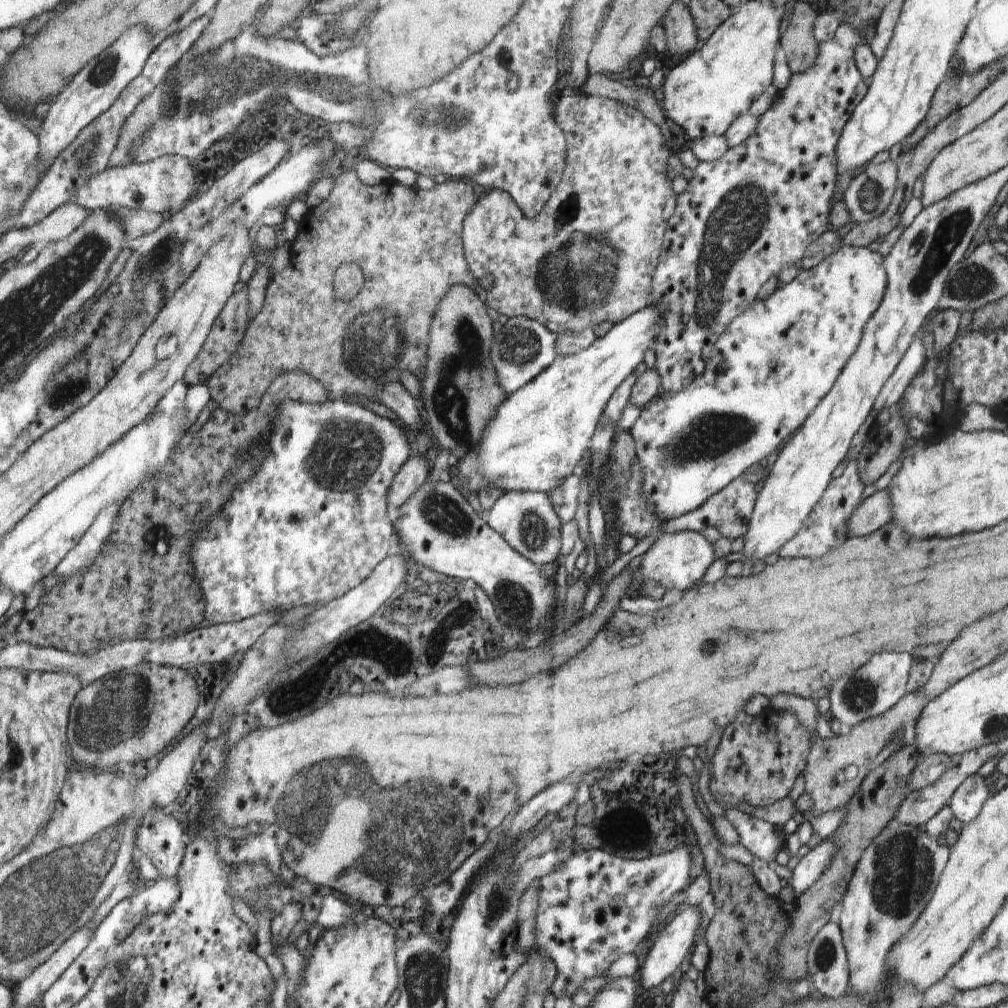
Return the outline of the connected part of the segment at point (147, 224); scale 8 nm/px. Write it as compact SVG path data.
M119 209L116 213L126 230L128 238L142 238L146 234L154 232L166 219L163 214L142 209Z

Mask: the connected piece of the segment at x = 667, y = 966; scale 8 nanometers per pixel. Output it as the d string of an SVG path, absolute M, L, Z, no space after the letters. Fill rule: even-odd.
M698 905L690 906L688 910L676 914L676 916L658 932L658 936L654 938L654 942L652 942L652 946L650 946L650 954L646 954L646 956L644 956L644 962L639 964L640 990L652 990L652 988L660 986L666 978L678 974L678 968L684 960L684 956L691 954L693 951L693 946L695 945L694 935L696 934L696 928L698 928L702 912Z

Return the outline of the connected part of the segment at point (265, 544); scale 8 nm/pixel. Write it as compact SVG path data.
M346 398L328 399L323 403L309 403L308 401L295 401L292 399L285 400L278 408L276 418L273 420L272 432L269 436L268 448L265 459L261 460L261 466L257 468L256 475L252 475L245 483L242 483L240 487L236 487L233 490L233 495L226 499L224 507L221 508L219 515L214 517L205 527L201 528L201 531L197 532L197 537L191 544L192 548L189 550L189 557L191 558L191 564L193 566L193 572L197 578L198 584L201 588L202 596L206 599L206 620L210 625L219 625L222 623L237 623L241 620L248 619L254 615L260 615L261 613L267 613L268 611L274 611L279 609L280 611L287 611L295 606L314 606L314 604L322 604L322 602L330 602L332 599L337 599L339 596L345 594L358 587L387 557L388 550L393 542L395 542L395 530L392 523L392 515L388 512L389 495L392 488L393 480L398 475L398 470L404 466L404 462L409 460L410 446L408 446L408 438L404 434L402 428L398 428L394 422L390 422L388 418L382 418L382 416L375 414L364 406L360 406L356 403L350 403L346 401Z

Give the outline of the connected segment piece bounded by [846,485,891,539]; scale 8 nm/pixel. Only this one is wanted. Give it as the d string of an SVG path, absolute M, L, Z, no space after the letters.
M883 485L863 500L846 519L847 538L863 537L891 521L889 494Z

